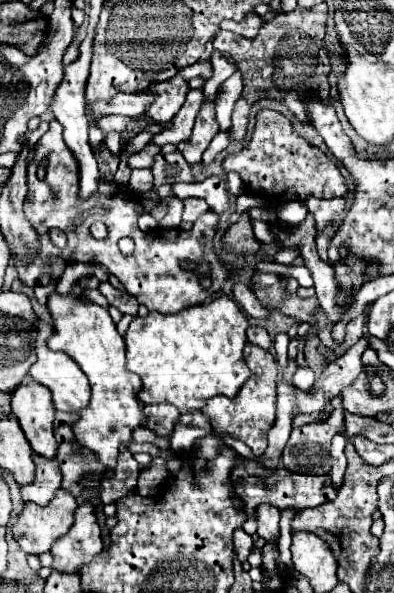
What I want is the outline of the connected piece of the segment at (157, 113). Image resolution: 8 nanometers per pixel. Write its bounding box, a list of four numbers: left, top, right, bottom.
[139,75,189,123]

